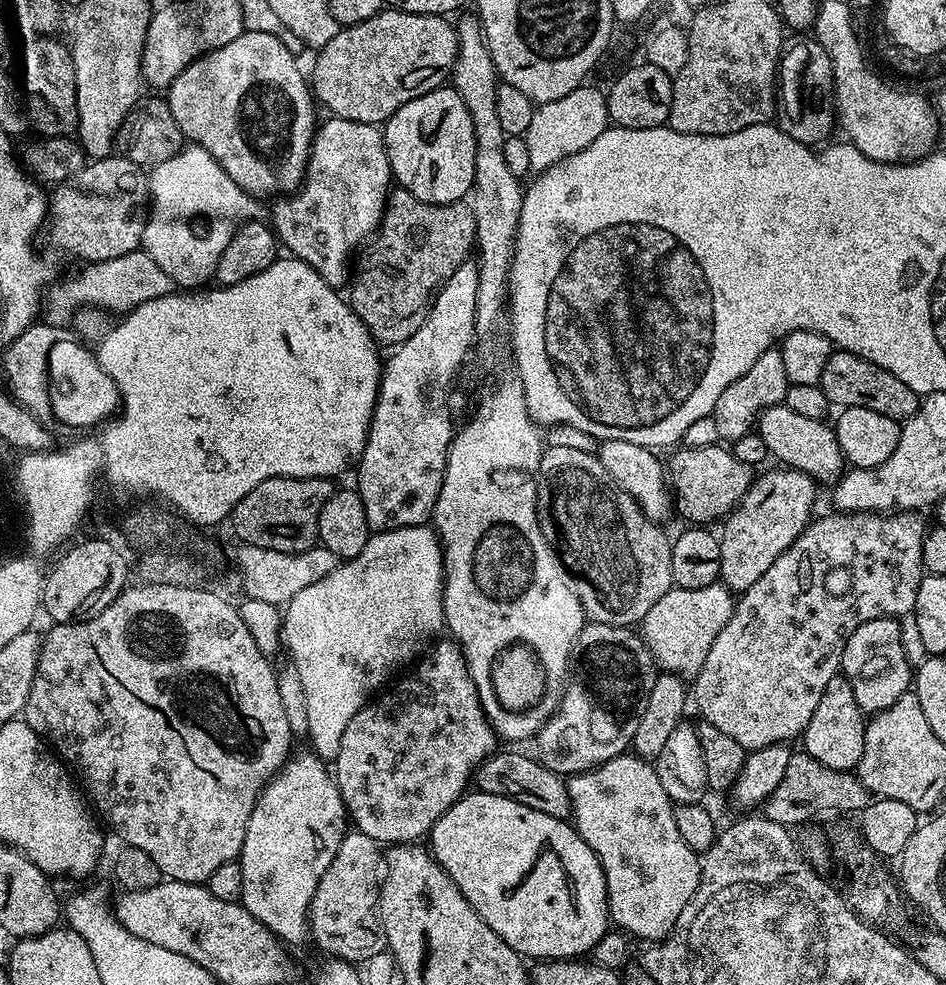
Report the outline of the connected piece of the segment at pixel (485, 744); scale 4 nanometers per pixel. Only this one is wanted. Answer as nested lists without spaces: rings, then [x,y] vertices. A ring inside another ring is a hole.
[[[451,638],[439,640],[431,645],[432,653],[430,648],[409,676],[401,675],[384,690],[389,692],[381,691],[350,718],[350,726],[342,734],[342,746],[338,746],[334,779],[344,799],[347,819],[356,823],[355,831],[374,838],[381,846],[423,841],[438,818],[465,795],[467,784],[480,764],[498,748],[497,734],[480,705],[463,648]]]

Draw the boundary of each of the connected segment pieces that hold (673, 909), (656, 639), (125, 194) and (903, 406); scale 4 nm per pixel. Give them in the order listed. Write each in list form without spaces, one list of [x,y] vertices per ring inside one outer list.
[[[625,754],[590,772],[567,777],[567,781],[576,833],[594,850],[604,871],[611,923],[633,937],[648,940],[644,942],[665,940],[674,930],[678,914],[682,914],[686,902],[690,902],[694,890],[698,890],[702,860],[682,842],[682,834],[678,834],[674,805],[666,790],[662,790],[662,778],[658,778],[649,761],[635,754]]]
[[[723,583],[702,586],[702,590],[673,586],[644,615],[644,644],[664,672],[675,672],[681,678],[695,678],[702,670],[702,662],[706,662],[706,654],[710,654],[710,646],[714,646],[714,638],[718,638],[722,626],[730,622],[733,607],[733,593]]]
[[[113,154],[102,158],[101,160],[92,160],[85,163],[84,167],[68,178],[65,183],[57,183],[50,192],[50,203],[48,206],[48,215],[46,217],[46,233],[48,240],[64,256],[77,256],[78,259],[84,260],[88,264],[97,264],[110,258],[122,258],[122,254],[130,254],[141,247],[144,238],[144,228],[148,225],[148,214],[150,211],[150,193],[148,191],[149,173],[141,165],[130,162],[122,154]]]
[[[843,350],[833,351],[832,357],[826,362],[826,370],[822,372],[819,386],[832,406],[840,404],[841,409],[862,406],[878,410],[880,414],[886,414],[886,418],[901,422],[909,420],[920,409],[922,399],[921,393],[910,390],[910,386],[906,386],[902,378],[894,378],[890,370],[874,366],[874,362]]]

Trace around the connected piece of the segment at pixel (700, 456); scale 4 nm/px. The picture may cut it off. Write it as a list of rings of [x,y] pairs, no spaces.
[[[711,444],[701,448],[681,447],[676,451],[680,452],[673,454],[672,464],[670,460],[670,484],[674,489],[675,511],[679,515],[681,512],[688,519],[688,522],[696,526],[707,525],[709,523],[707,520],[718,519],[717,521],[719,521],[721,518],[727,517],[729,512],[733,512],[740,504],[740,499],[746,494],[746,490],[752,484],[754,479],[753,465],[740,462],[733,452],[720,444]]]

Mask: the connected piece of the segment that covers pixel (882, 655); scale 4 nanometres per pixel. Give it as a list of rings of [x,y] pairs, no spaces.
[[[883,616],[858,626],[846,642],[840,667],[850,682],[850,690],[854,690],[861,712],[875,714],[896,702],[914,684],[914,666],[907,660],[902,646],[899,619]]]

